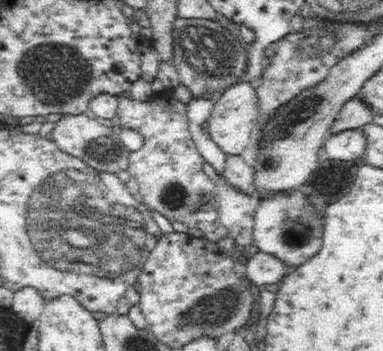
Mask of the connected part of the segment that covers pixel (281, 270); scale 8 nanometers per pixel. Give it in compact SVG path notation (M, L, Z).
M260 251L253 254L247 263L239 268L242 278L258 286L278 284L291 270L278 257Z

